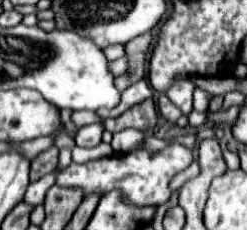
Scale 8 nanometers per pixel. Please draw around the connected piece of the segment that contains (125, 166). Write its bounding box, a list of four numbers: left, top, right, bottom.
[57,142,193,206]

